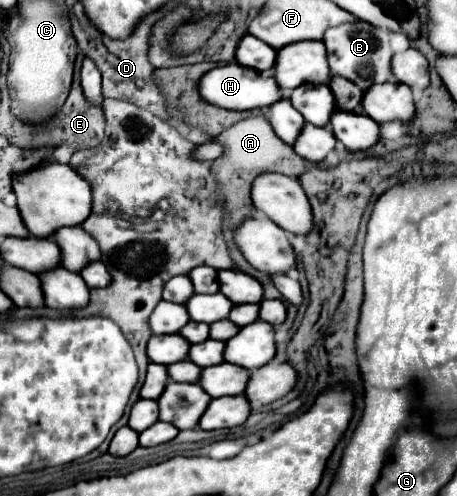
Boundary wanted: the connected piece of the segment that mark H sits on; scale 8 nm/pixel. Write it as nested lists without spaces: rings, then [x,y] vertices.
[[[239,63],[219,65],[219,67],[207,71],[199,79],[197,91],[205,103],[211,103],[221,109],[235,109],[235,111],[255,109],[255,107],[263,109],[263,107],[269,107],[271,103],[275,103],[277,99],[281,99],[281,89],[277,87],[277,83],[273,79],[273,71],[261,73],[261,71],[255,71],[249,67],[241,67]]]

